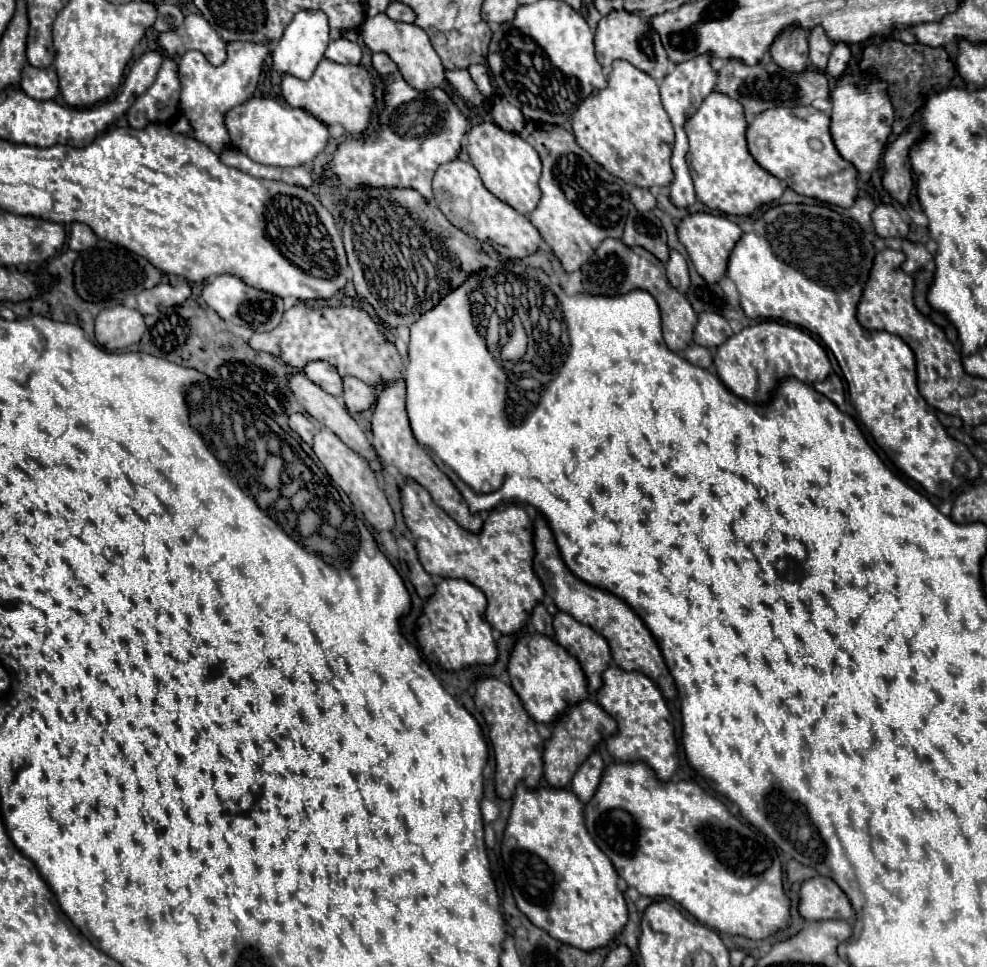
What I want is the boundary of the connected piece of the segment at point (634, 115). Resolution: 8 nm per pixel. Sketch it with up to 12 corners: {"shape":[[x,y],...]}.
{"shape":[[614,60],[572,118],[632,186],[668,186],[674,128],[654,78]]}

